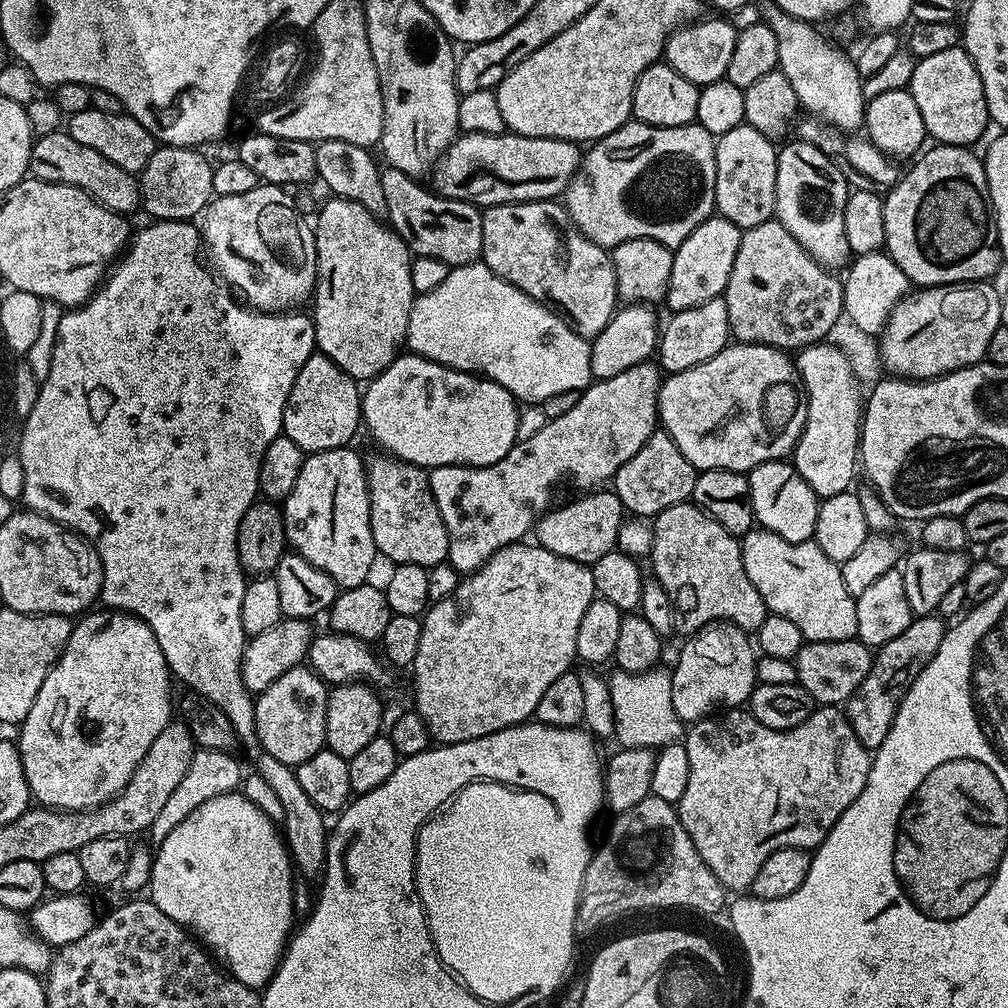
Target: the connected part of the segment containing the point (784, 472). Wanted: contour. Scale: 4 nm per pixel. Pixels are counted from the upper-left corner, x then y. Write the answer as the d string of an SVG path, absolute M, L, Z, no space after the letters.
M787 459L762 462L747 473L752 495L752 515L759 527L786 538L786 542L806 542L816 535L820 500L810 490L806 478L798 474L796 465Z

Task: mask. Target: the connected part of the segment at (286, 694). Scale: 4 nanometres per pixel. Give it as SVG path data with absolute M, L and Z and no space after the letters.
M297 666L286 670L255 697L256 729L262 746L278 762L293 766L306 762L315 752L325 747L326 710L328 709L329 685L325 684L311 667Z

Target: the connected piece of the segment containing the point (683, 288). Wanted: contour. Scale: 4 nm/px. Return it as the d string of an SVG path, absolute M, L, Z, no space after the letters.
M716 214L708 217L706 222L700 223L687 236L686 241L675 249L670 270L670 282L664 299L664 304L669 307L668 310L671 313L694 309L696 306L704 304L704 302L719 299L723 295L726 282L729 281L730 270L733 268L734 257L738 252L741 231L728 219L723 219L719 214Z

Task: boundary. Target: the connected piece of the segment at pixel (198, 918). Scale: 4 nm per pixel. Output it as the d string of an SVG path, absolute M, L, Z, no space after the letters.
M235 790L204 802L155 849L150 899L162 914L188 929L238 982L251 985L256 971L264 972L275 966L276 948L283 946L284 935L294 920L293 875L294 863L277 825Z

